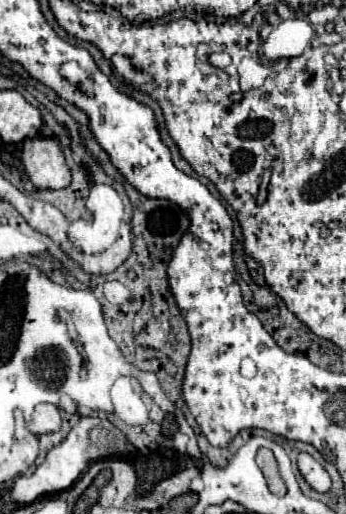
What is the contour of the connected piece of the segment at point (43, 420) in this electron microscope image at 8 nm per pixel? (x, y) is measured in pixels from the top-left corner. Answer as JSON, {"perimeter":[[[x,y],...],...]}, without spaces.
{"perimeter":[[[40,403],[40,405],[36,405],[36,409],[32,413],[32,421],[28,423],[28,429],[34,435],[44,435],[44,433],[58,431],[60,423],[62,423],[62,417],[60,417],[58,407],[52,403]]]}

